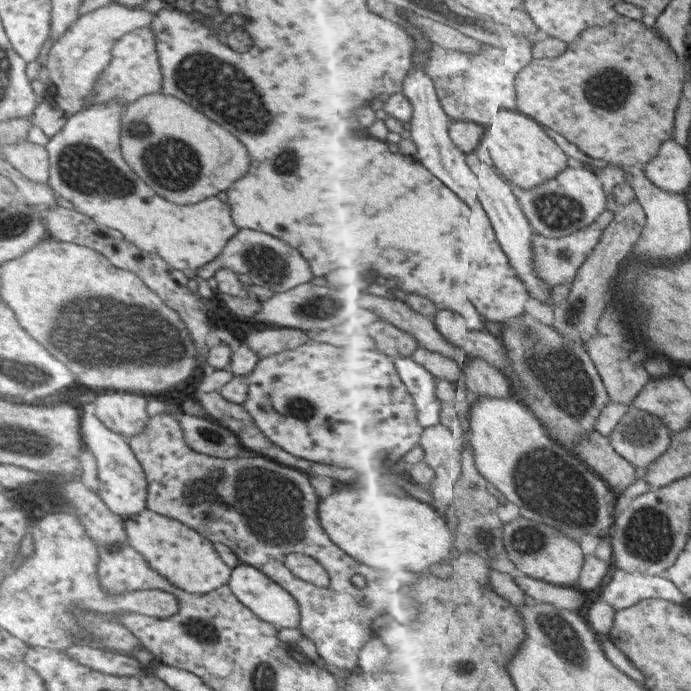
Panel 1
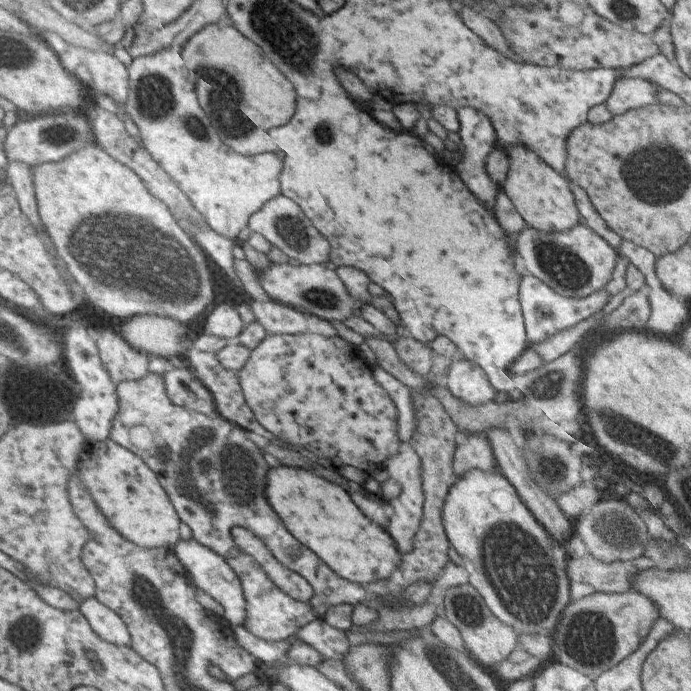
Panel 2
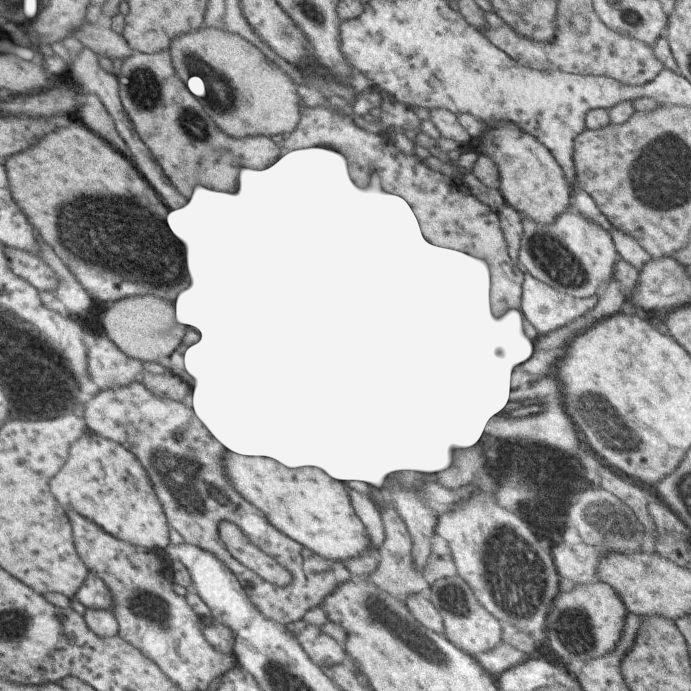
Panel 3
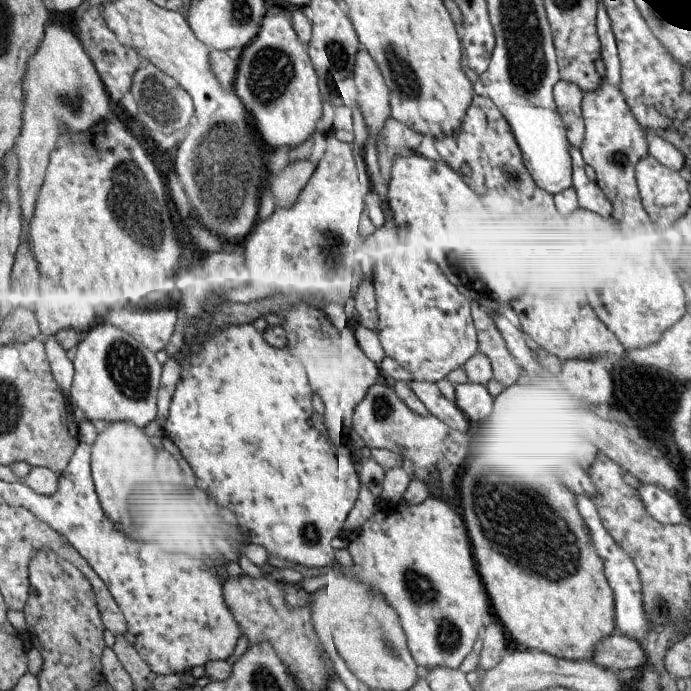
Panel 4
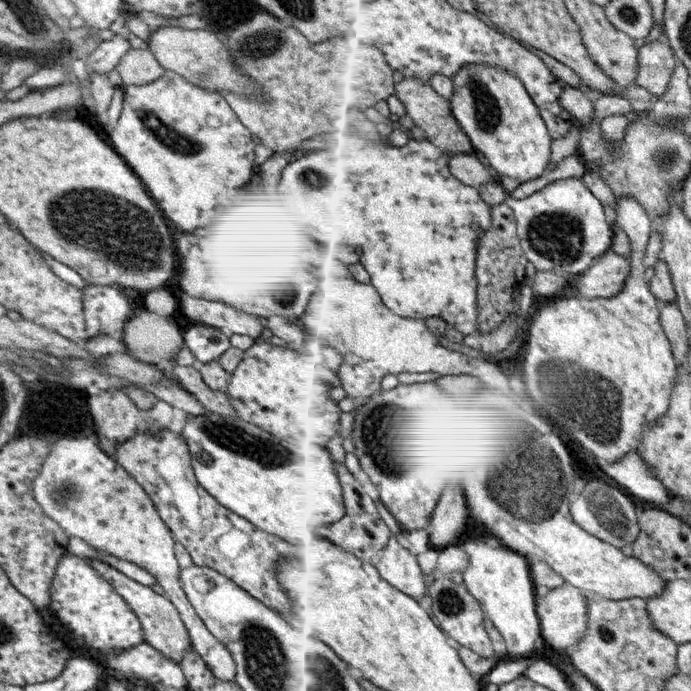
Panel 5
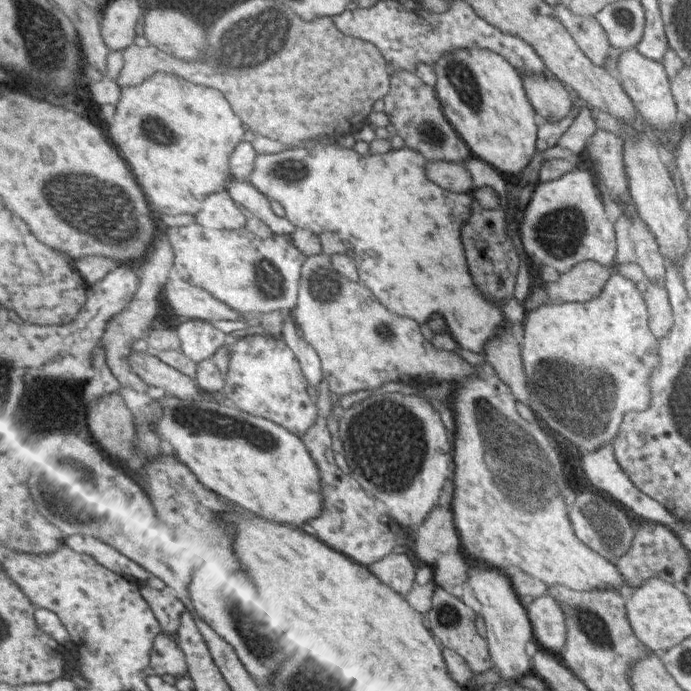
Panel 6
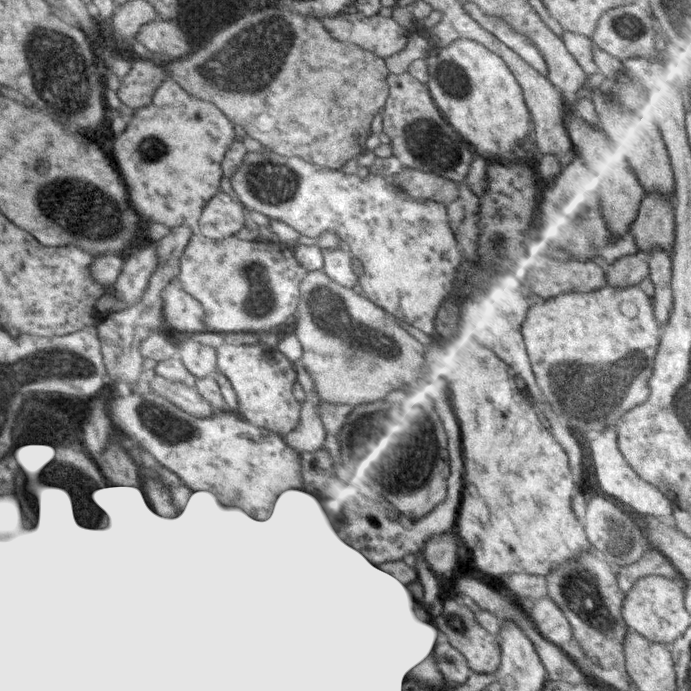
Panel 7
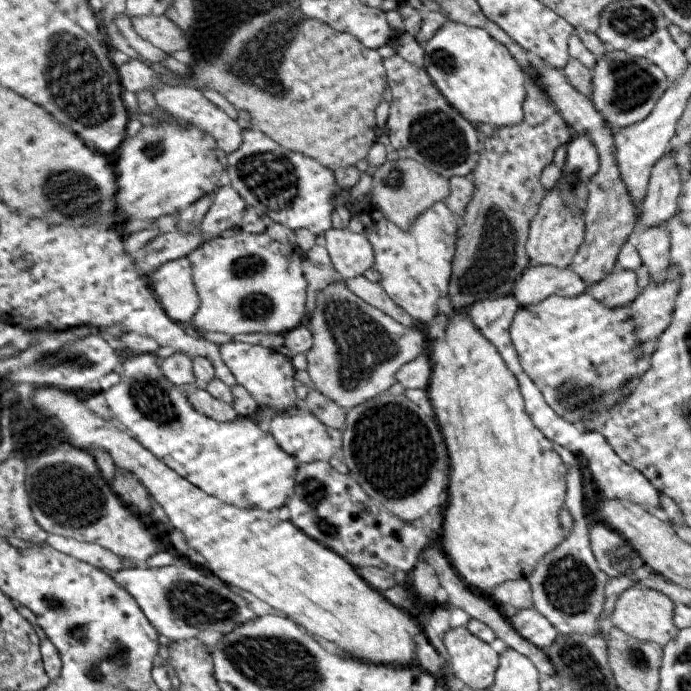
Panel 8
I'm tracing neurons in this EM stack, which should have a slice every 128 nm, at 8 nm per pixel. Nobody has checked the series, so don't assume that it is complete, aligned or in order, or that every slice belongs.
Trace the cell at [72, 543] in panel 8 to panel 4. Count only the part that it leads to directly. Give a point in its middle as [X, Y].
[590, 197]

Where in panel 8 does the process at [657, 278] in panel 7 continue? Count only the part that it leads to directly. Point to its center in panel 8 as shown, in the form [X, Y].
[654, 244]

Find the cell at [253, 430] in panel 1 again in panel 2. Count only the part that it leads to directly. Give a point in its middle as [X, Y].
[226, 388]

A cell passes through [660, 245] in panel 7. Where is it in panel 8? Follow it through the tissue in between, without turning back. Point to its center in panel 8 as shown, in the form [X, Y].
[659, 204]

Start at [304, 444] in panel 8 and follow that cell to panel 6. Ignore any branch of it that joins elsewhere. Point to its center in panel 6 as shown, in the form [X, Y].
[311, 364]

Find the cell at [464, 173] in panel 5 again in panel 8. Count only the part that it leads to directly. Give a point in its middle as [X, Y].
[403, 189]

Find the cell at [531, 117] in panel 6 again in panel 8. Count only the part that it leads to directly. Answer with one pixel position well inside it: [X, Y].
[482, 79]

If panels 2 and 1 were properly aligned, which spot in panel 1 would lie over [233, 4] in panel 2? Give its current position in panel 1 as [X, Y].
[154, 70]

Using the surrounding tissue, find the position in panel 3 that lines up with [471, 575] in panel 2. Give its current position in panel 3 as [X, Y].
[462, 566]

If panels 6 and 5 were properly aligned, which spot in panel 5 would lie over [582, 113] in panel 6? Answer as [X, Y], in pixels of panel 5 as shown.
[587, 109]

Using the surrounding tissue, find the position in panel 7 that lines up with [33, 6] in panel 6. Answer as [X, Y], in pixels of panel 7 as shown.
[33, 16]

